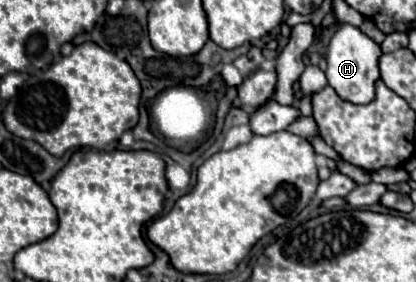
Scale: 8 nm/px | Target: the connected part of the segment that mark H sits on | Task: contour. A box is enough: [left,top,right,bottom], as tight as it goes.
[327,24,381,104]

